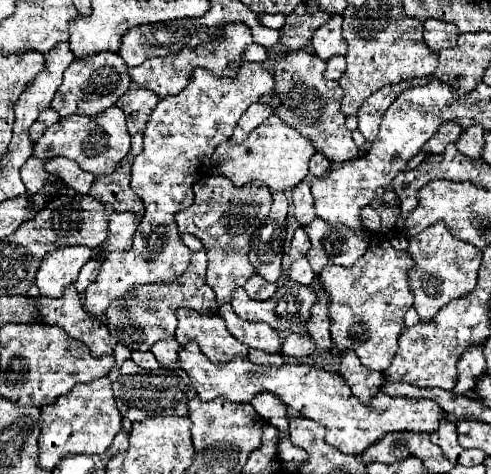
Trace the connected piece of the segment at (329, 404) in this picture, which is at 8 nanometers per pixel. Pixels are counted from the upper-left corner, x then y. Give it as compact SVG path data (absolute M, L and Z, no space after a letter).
M188 342L178 352L178 360L182 368L190 376L198 398L208 402L212 398L228 398L232 402L252 402L254 396L262 392L272 392L286 406L294 408L302 416L316 420L326 426L326 442L336 446L344 454L362 454L362 450L376 440L380 440L386 432L416 432L416 434L432 434L438 430L438 424L446 414L434 400L408 400L408 398L392 398L386 394L376 394L370 404L362 404L352 390L346 386L346 380L338 372L328 372L308 364L282 364L278 366L262 366L252 364L248 358L234 358L232 362L214 364L210 362L196 342Z

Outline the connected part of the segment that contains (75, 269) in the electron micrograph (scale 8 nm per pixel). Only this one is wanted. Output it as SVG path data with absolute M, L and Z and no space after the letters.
M66 246L46 254L36 274L40 296L60 298L66 286L76 282L80 268L90 260L90 254L92 250L86 246Z

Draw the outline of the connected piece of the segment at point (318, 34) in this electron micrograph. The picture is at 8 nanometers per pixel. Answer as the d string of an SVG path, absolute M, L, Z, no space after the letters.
M332 14L330 20L320 26L312 36L312 48L324 62L336 54L346 54L346 40L342 36L342 16Z

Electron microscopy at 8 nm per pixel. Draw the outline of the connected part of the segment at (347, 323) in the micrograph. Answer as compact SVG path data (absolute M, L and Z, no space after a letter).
M378 238L370 242L366 254L352 266L328 266L318 274L318 280L330 296L330 330L338 352L346 348L354 350L360 362L370 370L384 372L390 366L398 350L398 336L404 328L404 314L412 306L408 280L408 270L412 266L414 260L408 252L396 250L388 240Z

